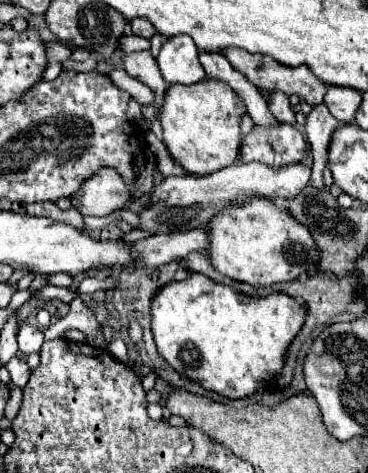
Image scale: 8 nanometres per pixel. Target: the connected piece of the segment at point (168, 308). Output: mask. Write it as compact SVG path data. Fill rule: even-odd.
M191 273L183 281L171 281L163 285L151 303L151 329L159 355L185 379L199 381L203 389L219 395L241 399L253 395L263 381L271 381L285 359L289 343L299 333L307 311L287 293L271 293L267 297L251 297L213 283L201 273Z

